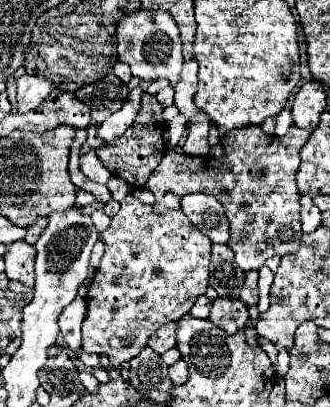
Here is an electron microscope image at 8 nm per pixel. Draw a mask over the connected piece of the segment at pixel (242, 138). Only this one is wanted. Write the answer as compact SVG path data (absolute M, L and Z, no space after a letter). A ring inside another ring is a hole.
M261 126L239 128L221 136L225 148L223 158L189 156L175 150L165 152L161 164L151 172L147 190L161 200L167 192L177 196L203 192L215 196L227 214L231 238L227 246L235 254L235 264L243 270L259 270L269 258L295 254L301 246L301 222L299 222L299 190L295 184L295 172L299 168L299 150L309 140L309 132L293 126L283 138L267 136Z

